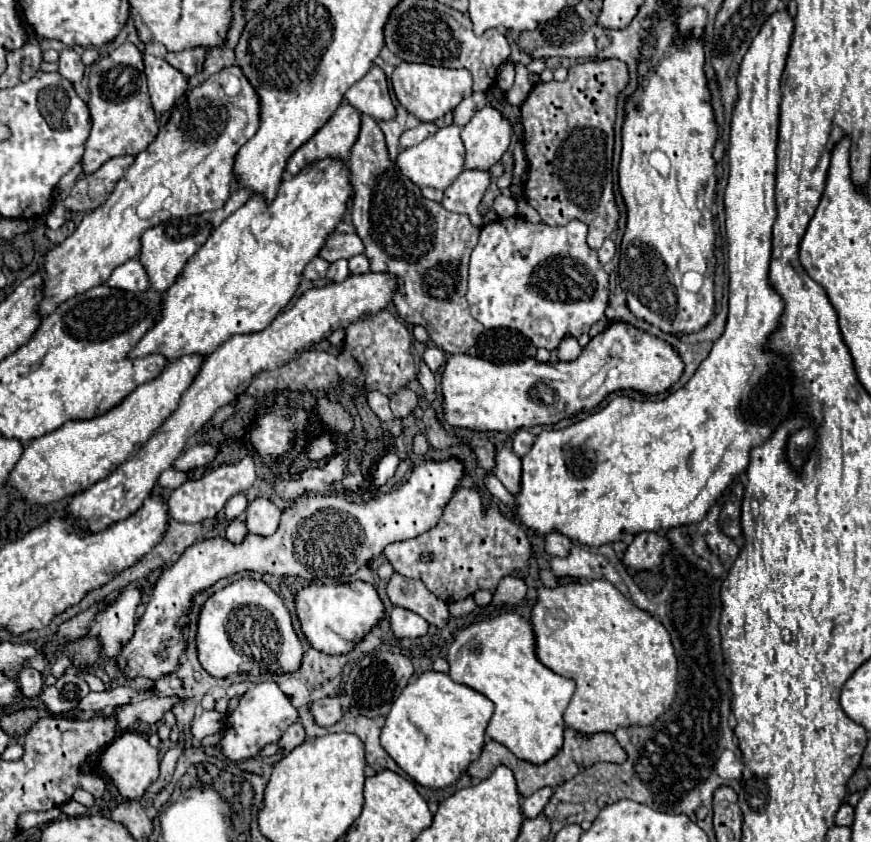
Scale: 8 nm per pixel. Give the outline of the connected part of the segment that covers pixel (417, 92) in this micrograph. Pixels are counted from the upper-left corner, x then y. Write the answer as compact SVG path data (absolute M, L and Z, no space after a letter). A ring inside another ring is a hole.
M402 61L392 73L392 89L400 105L418 117L418 121L436 121L448 111L454 111L456 105L472 95L472 75L466 69L446 69L428 63L408 63Z

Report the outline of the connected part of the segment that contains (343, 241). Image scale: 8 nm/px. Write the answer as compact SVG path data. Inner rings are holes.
M334 231L334 233L328 235L328 239L326 239L324 247L320 249L318 257L326 259L328 263L332 263L332 261L342 259L342 257L344 257L344 259L350 259L352 255L358 255L358 253L362 253L362 251L364 251L364 247L362 247L362 241L358 239L356 233L348 235L348 233L338 233L338 231Z

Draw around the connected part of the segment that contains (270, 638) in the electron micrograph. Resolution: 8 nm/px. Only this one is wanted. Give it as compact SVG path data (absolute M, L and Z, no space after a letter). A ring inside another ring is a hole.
M252 577L230 583L224 591L206 601L200 615L196 645L202 667L216 679L224 679L232 673L294 673L300 669L304 657L302 641L292 627L292 619L282 597L276 595L264 581L254 581Z

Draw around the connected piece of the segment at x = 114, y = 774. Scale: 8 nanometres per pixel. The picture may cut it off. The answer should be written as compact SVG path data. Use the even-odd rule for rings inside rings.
M124 731L92 763L100 773L108 775L114 781L114 785L126 799L140 799L142 793L158 779L160 757L158 757L158 749L152 747L144 735L134 731Z

